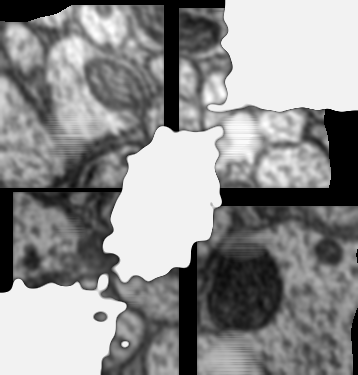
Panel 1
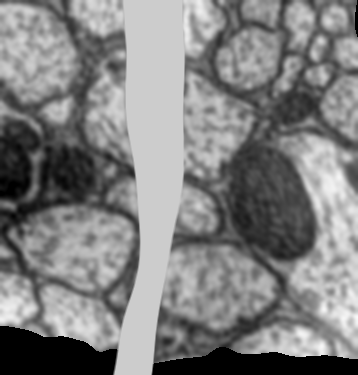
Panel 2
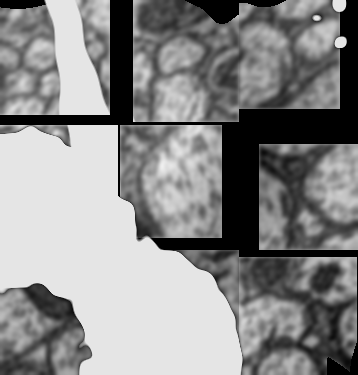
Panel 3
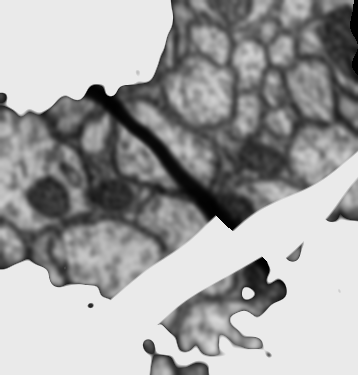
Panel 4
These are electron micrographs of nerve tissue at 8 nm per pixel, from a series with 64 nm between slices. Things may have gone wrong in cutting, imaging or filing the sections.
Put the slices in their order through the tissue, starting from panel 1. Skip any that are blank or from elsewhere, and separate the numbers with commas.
1, 3, 4, 2

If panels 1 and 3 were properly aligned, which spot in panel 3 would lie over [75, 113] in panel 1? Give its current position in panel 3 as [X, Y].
[250, 89]

